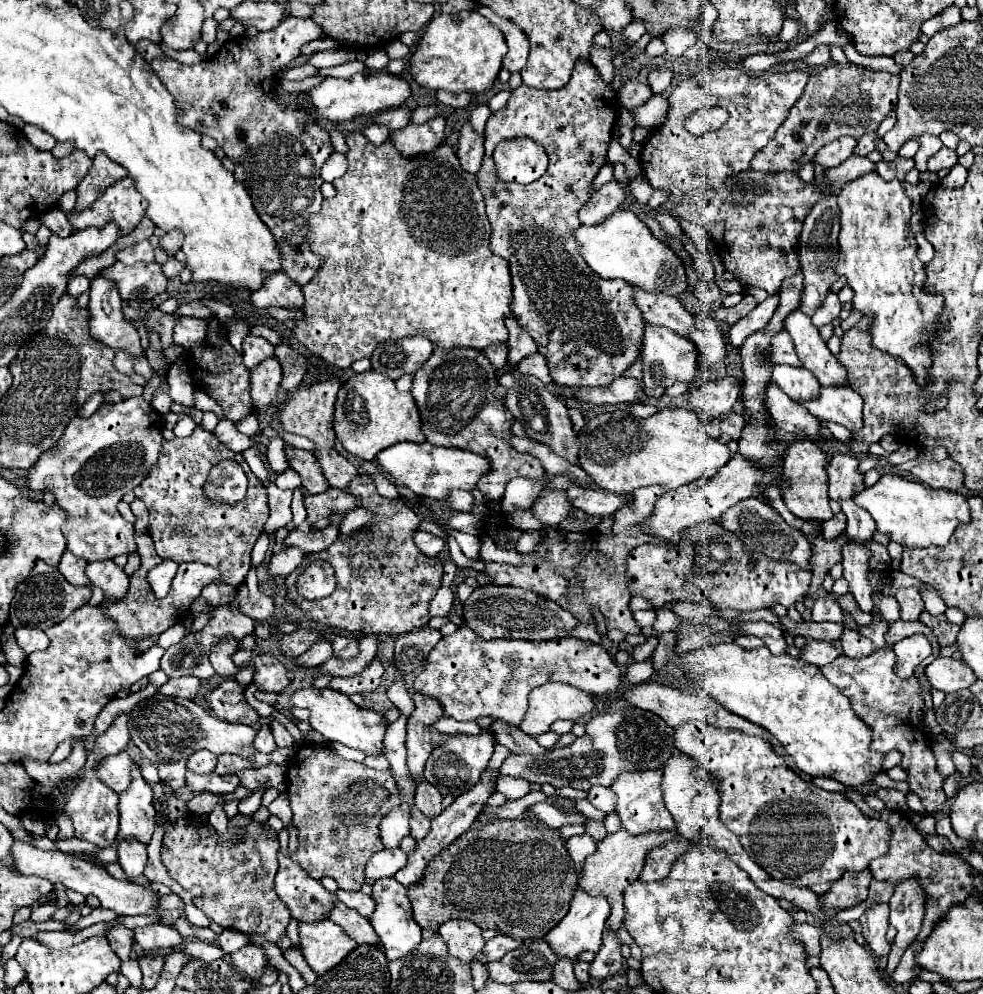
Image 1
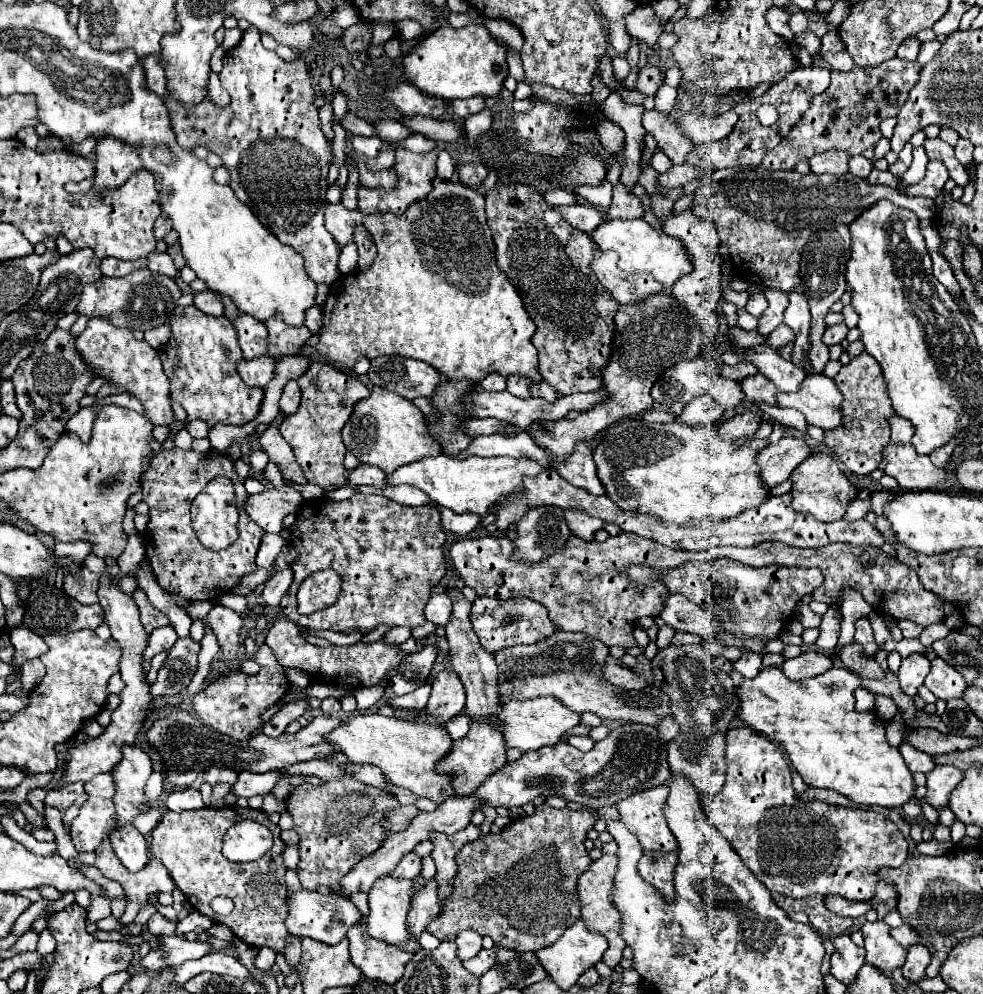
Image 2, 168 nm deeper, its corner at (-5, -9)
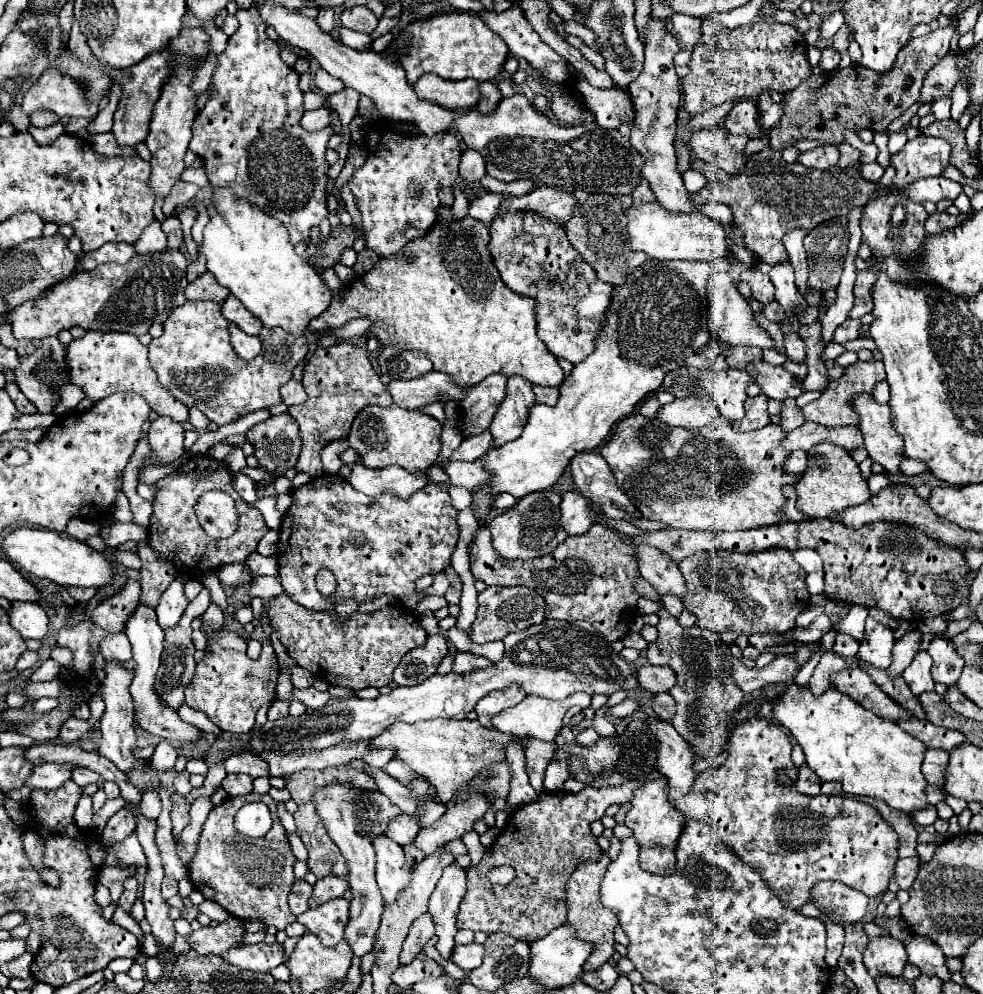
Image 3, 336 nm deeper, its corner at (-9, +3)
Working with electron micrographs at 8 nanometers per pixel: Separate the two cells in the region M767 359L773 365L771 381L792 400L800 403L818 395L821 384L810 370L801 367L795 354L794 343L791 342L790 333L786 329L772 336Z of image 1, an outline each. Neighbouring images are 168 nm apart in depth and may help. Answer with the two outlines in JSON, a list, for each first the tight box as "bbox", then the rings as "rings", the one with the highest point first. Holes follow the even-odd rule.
[{"bbox":[767,329,801,367],"rings":[[[786,329],[772,336],[767,359],[772,365],[787,364],[801,367],[801,362],[795,354],[794,343],[791,342],[790,333]]]},{"bbox":[771,364,821,403],"rings":[[[787,364],[773,365],[771,381],[774,381],[788,397],[798,403],[815,398],[821,388],[821,384],[810,370]]]}]

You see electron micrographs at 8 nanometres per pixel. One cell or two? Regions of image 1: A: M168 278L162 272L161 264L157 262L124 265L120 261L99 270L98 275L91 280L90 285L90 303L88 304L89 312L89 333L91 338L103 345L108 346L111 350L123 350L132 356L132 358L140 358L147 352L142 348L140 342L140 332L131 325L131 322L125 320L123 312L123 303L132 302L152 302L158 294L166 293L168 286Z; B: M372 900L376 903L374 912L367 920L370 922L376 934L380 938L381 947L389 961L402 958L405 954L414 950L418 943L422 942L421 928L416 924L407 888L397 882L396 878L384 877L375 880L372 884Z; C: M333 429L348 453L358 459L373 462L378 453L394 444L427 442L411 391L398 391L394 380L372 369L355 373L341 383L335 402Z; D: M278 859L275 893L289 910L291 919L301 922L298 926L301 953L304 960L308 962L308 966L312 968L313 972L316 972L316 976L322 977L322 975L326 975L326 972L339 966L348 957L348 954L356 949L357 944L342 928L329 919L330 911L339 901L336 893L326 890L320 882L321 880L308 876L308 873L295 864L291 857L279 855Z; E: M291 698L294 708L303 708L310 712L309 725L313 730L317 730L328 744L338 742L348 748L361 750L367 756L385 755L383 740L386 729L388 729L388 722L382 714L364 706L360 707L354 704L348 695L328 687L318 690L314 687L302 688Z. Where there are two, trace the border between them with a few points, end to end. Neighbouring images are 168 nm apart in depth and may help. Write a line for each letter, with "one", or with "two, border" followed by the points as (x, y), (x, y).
A: two, border (98, 276), (103, 276), (114, 283), (123, 302)
B: one
C: one
D: two, border (328, 919), (314, 921), (301, 922)
E: one

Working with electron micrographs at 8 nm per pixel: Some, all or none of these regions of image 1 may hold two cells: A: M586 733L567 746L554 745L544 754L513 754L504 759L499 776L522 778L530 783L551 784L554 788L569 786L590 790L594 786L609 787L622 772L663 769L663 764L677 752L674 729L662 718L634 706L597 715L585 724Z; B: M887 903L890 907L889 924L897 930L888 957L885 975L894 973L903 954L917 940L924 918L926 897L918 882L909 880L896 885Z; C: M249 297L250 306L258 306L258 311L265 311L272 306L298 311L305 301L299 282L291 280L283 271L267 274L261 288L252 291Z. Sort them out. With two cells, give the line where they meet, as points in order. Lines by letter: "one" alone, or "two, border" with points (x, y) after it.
A: one
B: one
C: one

